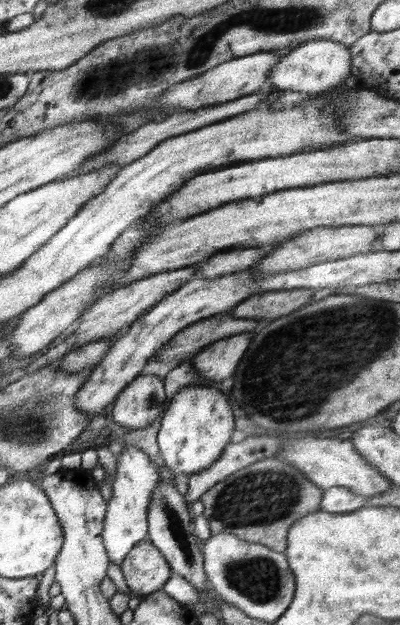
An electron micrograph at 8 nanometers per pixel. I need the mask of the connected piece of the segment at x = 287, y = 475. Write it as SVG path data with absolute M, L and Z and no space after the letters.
M268 458L231 474L199 499L204 504L203 515L208 520L212 535L230 533L284 553L287 532L302 516L319 510L324 494L324 490L293 464L279 458Z

